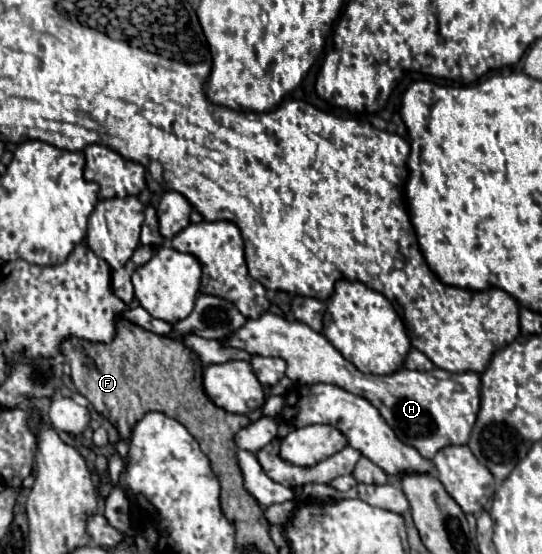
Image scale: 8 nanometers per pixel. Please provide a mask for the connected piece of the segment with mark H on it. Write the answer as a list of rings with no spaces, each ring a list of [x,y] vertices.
[[[265,311],[259,319],[247,319],[243,327],[219,341],[235,349],[245,349],[251,355],[285,359],[287,377],[293,383],[331,383],[365,397],[379,409],[395,435],[427,459],[433,459],[447,445],[467,445],[477,421],[481,405],[481,377],[477,373],[449,373],[439,367],[431,371],[409,371],[403,367],[391,375],[365,375],[325,335],[301,321],[287,321],[271,311]]]

